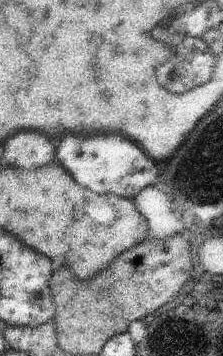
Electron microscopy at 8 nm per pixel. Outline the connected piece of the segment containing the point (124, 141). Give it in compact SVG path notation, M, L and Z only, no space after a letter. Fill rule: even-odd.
M71 135L63 139L57 153L57 161L65 163L65 167L73 171L75 179L87 185L89 189L97 193L117 193L134 200L152 186L159 175L157 165L149 157L145 157L143 149L123 135Z

